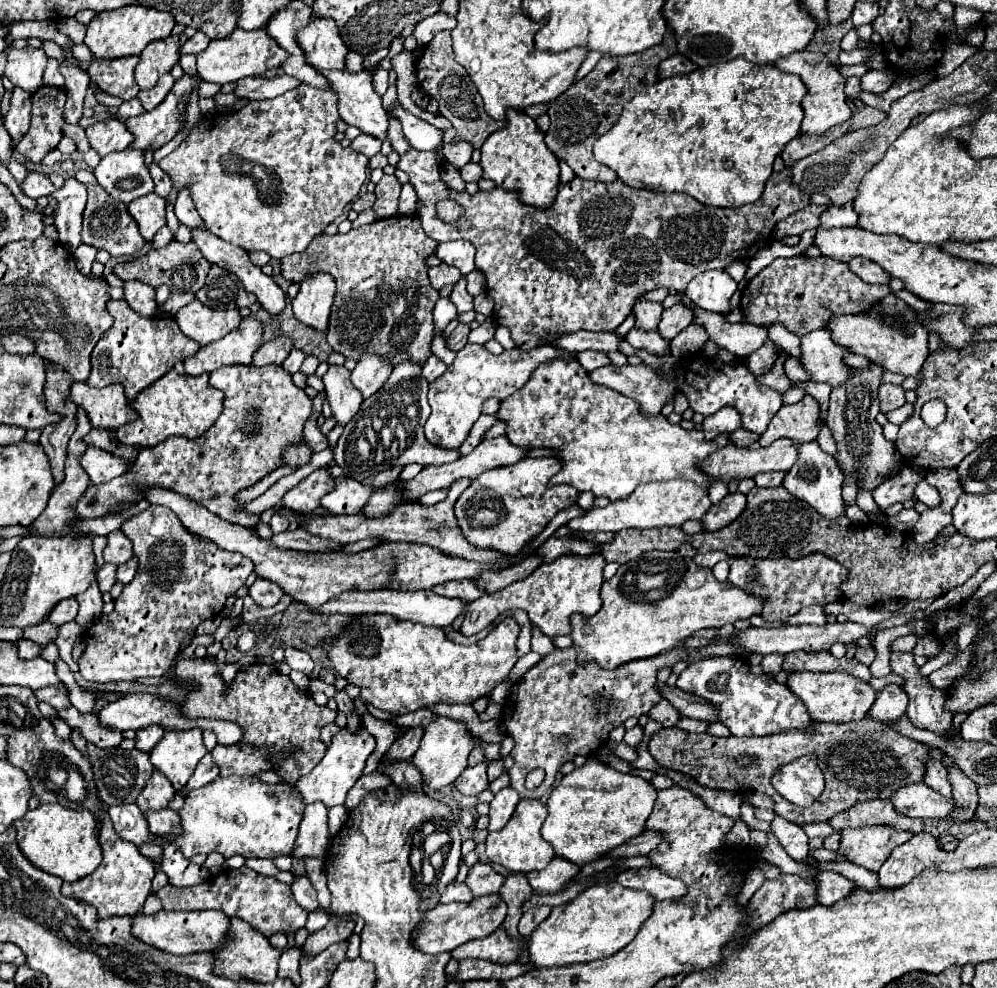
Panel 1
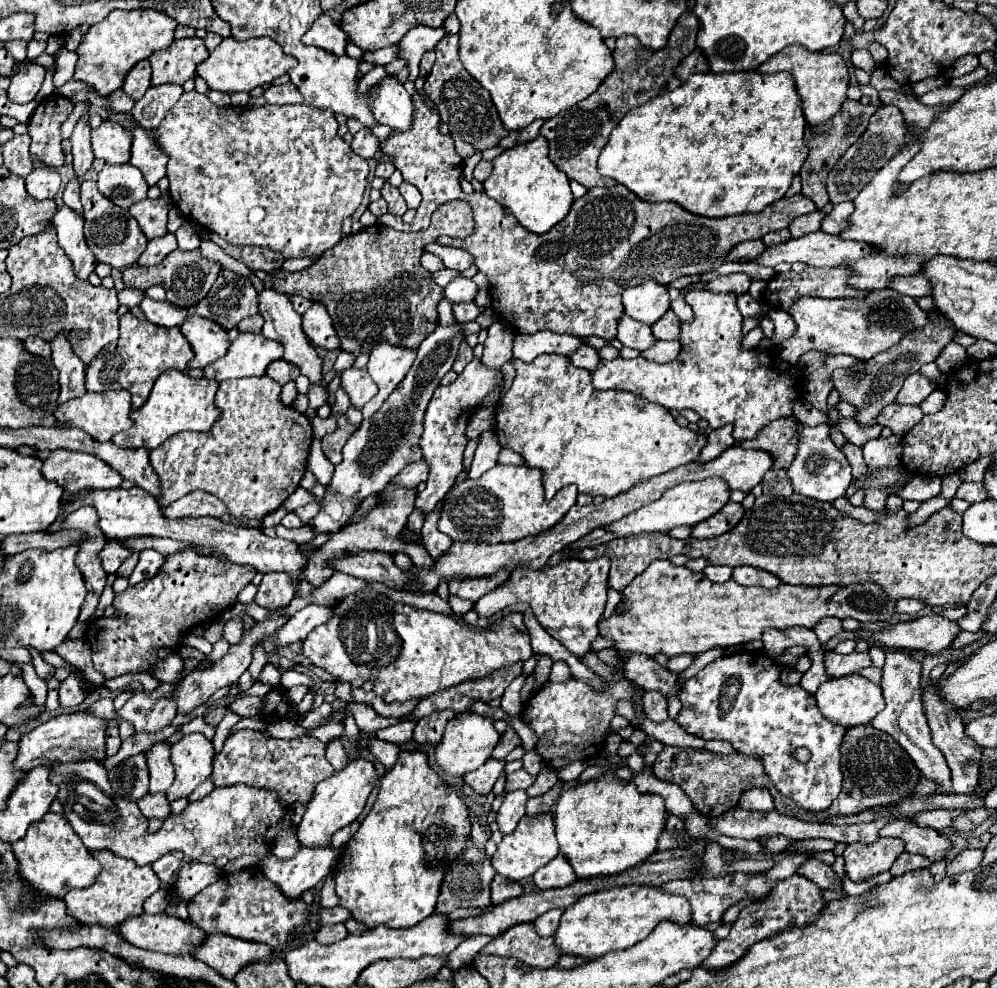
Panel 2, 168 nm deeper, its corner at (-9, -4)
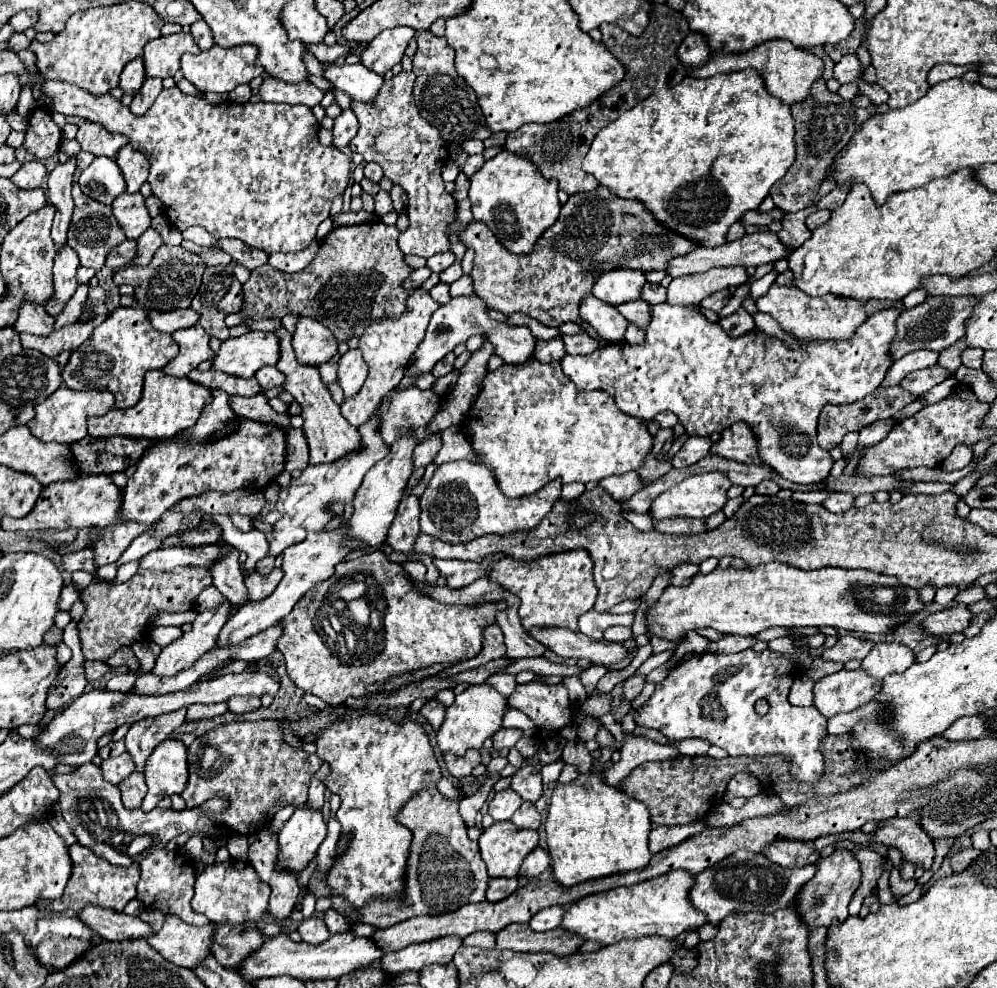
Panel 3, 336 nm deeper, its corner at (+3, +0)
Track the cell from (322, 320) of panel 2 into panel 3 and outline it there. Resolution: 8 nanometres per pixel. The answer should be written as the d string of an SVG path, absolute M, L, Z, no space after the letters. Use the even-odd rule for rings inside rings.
M300 317L296 325L296 333L292 337L292 347L296 353L296 361L300 365L322 365L332 359L338 351L338 341L334 339L332 331L320 321L310 317Z

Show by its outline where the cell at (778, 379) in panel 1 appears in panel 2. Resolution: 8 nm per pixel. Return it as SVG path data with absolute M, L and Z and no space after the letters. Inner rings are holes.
M880 289L868 293L864 299L820 299L820 297L802 297L798 299L790 311L792 319L798 325L798 331L792 339L786 339L778 345L778 353L784 361L796 365L800 355L806 351L826 351L828 355L852 355L860 361L868 361L870 357L890 349L900 343L904 333L912 333L912 329L922 329L928 323L928 313L924 313L918 303L900 295L892 289Z

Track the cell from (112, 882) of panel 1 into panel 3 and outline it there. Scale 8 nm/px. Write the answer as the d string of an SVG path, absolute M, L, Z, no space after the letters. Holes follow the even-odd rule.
M78 843L70 845L68 849L72 859L72 875L64 889L64 895L54 901L38 901L38 909L58 913L58 911L80 911L84 905L96 905L96 907L108 907L114 911L122 911L130 899L136 897L136 885L140 879L140 867L138 863L132 863L130 867L116 867L108 861L96 857L92 849L82 847Z

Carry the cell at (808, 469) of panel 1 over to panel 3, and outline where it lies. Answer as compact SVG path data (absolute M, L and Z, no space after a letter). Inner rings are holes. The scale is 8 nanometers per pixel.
M654 305L652 319L644 331L644 343L610 343L604 349L588 355L566 355L560 363L564 375L574 381L580 391L608 391L618 409L636 419L650 421L662 411L672 411L688 435L708 437L720 433L736 421L744 421L754 429L758 451L762 461L778 475L792 483L820 483L830 475L832 457L820 449L816 441L818 415L828 403L854 403L860 397L872 393L886 377L894 359L890 355L890 343L896 337L896 319L900 309L880 309L868 317L854 337L848 341L798 341L798 349L790 349L782 339L766 335L762 329L752 329L742 337L728 337L718 323L708 321L692 305Z

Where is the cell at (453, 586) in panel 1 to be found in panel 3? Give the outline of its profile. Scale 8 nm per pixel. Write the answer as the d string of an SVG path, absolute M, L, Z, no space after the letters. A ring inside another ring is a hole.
M434 559L434 565L438 571L448 579L448 587L466 587L472 581L476 581L480 575L486 573L486 563L474 563L474 561L442 561Z

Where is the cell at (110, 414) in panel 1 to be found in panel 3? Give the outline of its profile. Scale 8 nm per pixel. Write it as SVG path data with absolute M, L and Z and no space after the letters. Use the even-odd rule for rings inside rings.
M60 387L44 403L36 407L36 417L28 423L28 429L38 441L44 441L44 443L50 443L50 441L74 443L88 435L86 431L88 417L106 415L112 407L114 407L114 395L108 391L96 391L96 389L72 391L68 387Z

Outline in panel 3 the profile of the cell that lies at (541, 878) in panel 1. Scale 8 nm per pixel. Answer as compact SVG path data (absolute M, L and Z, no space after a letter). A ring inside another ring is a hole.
M536 847L536 849L534 849L532 853L528 853L528 857L524 859L524 863L522 863L522 867L520 867L520 877L528 877L528 879L538 877L540 873L546 871L548 863L550 863L548 853L546 853L542 847Z

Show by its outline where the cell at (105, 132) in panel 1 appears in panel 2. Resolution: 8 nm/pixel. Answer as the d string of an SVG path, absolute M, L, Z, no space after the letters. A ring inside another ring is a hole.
M106 119L98 129L92 131L94 155L104 159L108 165L120 165L130 161L132 131L124 129L120 123Z

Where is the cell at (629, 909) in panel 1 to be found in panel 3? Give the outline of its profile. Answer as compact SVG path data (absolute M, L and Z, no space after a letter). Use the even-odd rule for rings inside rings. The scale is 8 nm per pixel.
M674 869L644 883L594 893L566 907L562 927L570 933L580 935L582 939L600 941L602 945L612 945L622 939L640 939L648 935L674 939L684 931L696 931L704 923L708 923L708 919L690 903L690 891L694 883L696 881L692 873Z

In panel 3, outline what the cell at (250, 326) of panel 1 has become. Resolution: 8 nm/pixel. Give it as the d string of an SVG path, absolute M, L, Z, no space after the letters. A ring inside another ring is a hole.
M248 331L242 337L234 337L222 343L214 357L212 369L224 371L236 377L254 377L258 369L276 365L280 359L280 343L276 333Z

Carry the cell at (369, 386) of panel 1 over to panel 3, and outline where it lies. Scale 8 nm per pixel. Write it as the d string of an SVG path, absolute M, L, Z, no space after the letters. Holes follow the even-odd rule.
M420 287L420 289L414 289L412 295L408 295L406 311L398 319L376 321L376 323L368 325L368 329L364 329L358 349L362 351L364 361L368 363L368 379L364 381L364 387L360 389L360 393L356 397L344 399L344 403L340 405L340 413L350 425L358 427L362 421L368 421L368 417L372 415L376 405L382 401L382 397L402 381L408 361L410 361L412 353L418 349L420 341L424 339L428 321L438 307L440 305L436 301L432 301L430 293Z

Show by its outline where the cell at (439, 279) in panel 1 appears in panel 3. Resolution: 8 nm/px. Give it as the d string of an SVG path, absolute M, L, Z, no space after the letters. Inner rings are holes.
M422 267L422 269L414 269L408 277L408 281L404 283L404 289L418 289L426 279L430 277L430 269Z

